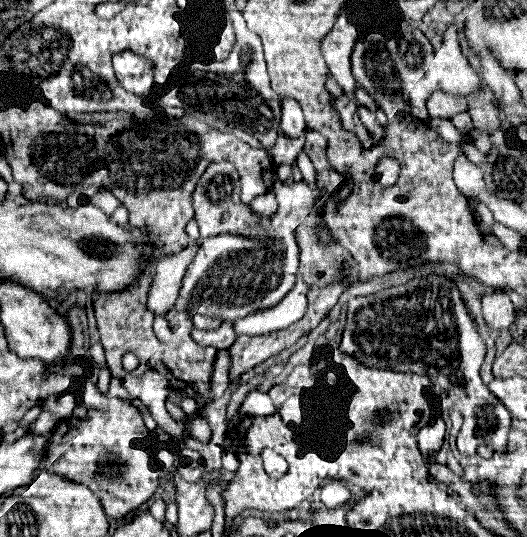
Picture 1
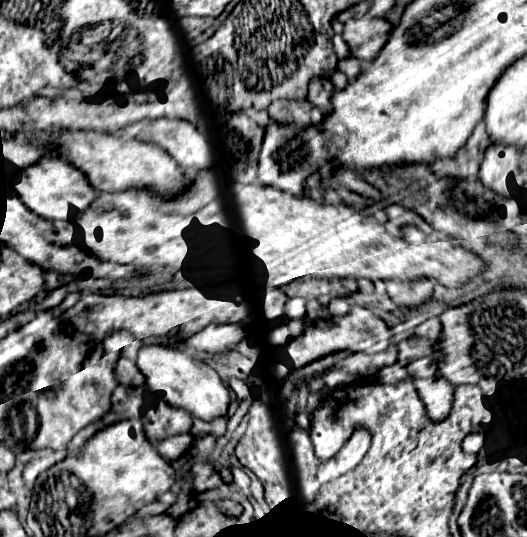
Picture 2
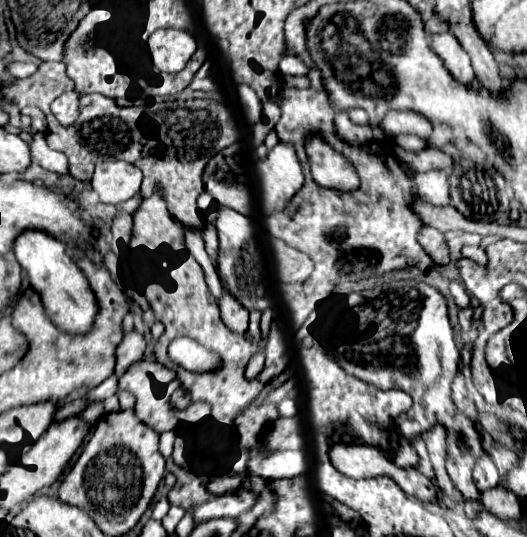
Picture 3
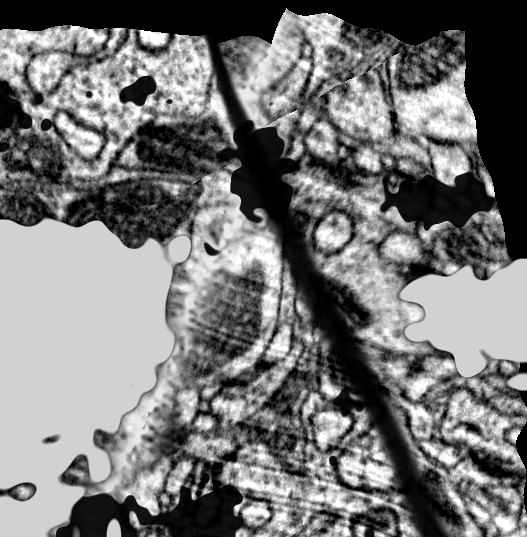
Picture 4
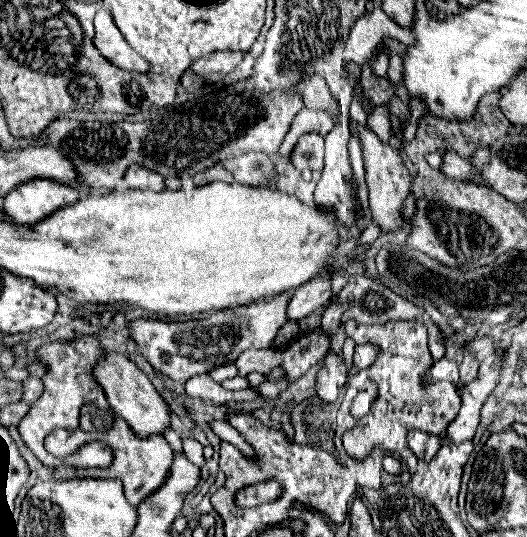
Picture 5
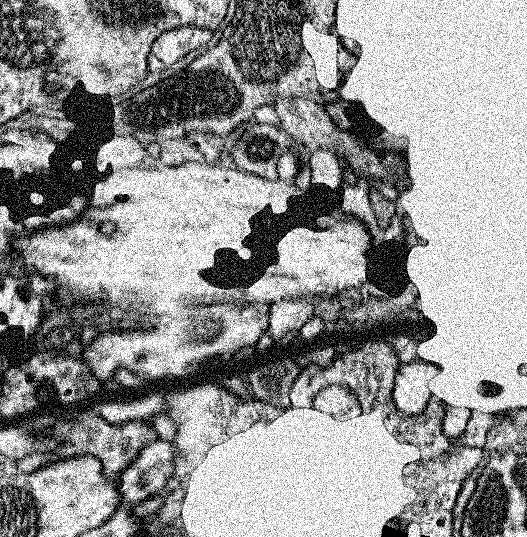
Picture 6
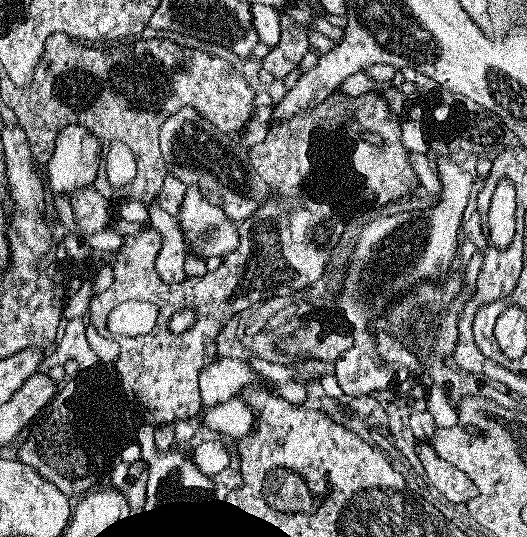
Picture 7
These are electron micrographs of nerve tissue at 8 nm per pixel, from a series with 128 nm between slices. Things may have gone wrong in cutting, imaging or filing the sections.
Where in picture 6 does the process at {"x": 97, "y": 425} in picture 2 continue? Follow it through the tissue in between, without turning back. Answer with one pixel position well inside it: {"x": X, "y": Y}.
{"x": 81, "y": 436}

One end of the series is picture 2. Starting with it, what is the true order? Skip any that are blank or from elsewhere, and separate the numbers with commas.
2, 6, 5, 4, 1, 3, 7

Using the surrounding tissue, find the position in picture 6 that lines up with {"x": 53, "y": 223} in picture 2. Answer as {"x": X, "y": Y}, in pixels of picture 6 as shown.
{"x": 58, "y": 239}

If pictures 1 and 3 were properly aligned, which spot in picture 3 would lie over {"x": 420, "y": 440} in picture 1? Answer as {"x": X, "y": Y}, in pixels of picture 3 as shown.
{"x": 406, "y": 459}

